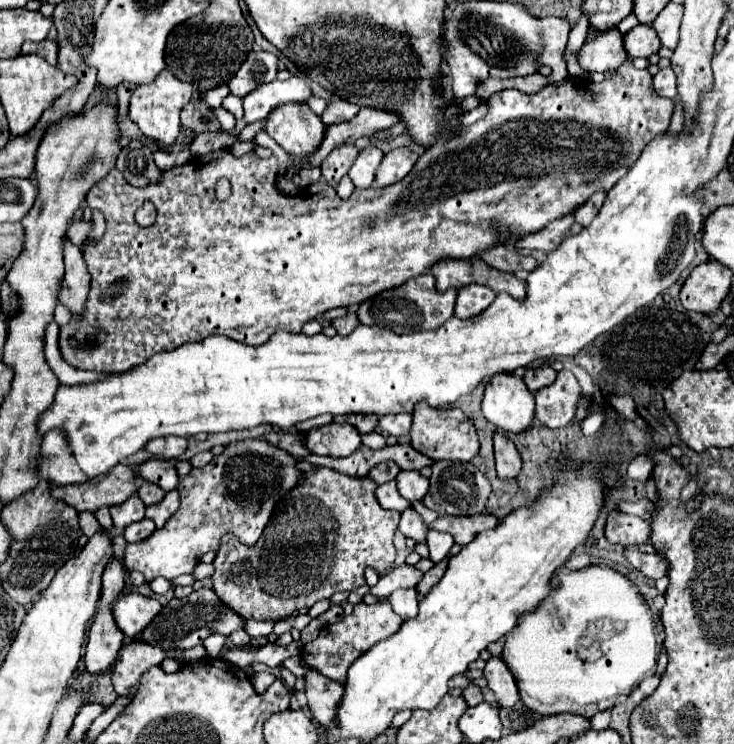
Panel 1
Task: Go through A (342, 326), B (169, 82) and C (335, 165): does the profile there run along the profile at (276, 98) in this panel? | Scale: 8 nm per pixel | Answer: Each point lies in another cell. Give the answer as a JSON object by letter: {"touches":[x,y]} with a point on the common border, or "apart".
{"A":"apart","B":"apart","C":"apart"}

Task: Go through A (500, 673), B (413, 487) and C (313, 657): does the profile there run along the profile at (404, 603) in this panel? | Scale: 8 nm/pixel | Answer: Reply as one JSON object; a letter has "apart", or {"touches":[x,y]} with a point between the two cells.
{"A":"apart","B":"apart","C":{"touches":[393,610]}}

